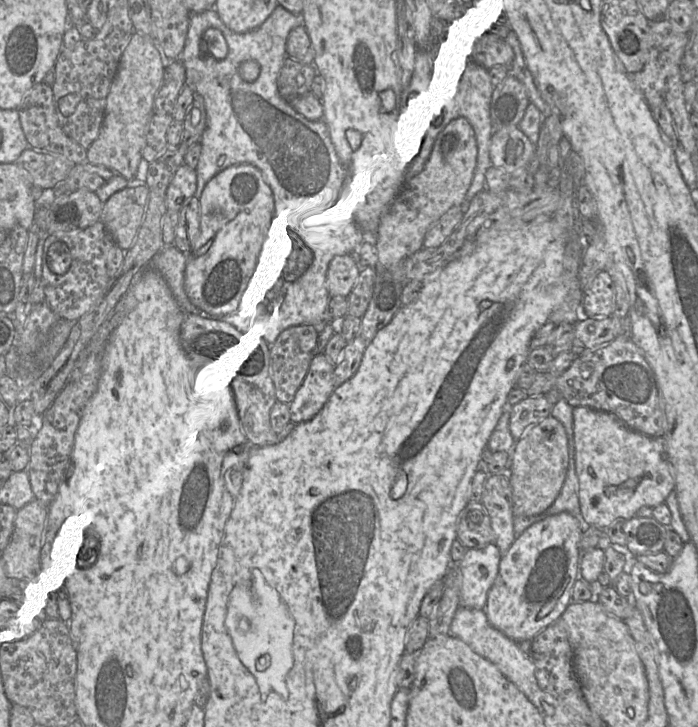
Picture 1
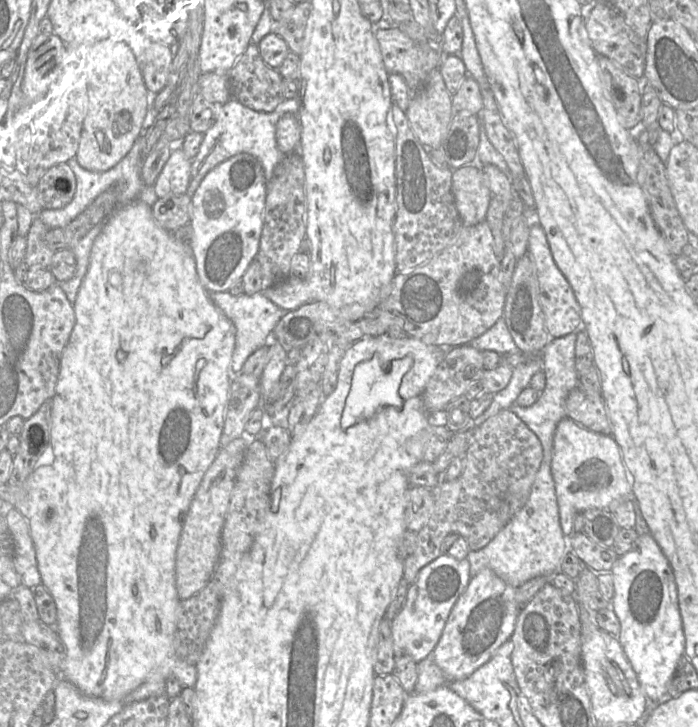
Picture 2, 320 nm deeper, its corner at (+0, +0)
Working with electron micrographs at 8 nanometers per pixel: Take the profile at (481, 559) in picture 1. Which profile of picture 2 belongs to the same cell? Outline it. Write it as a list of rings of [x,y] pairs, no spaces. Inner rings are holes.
[[[444,554],[418,572],[415,581],[408,587],[403,608],[390,620],[396,658],[408,656],[416,663],[420,663],[434,651],[453,606],[471,579],[470,563],[467,558],[459,560]]]

